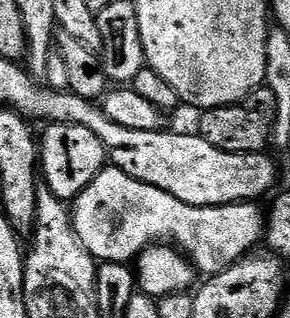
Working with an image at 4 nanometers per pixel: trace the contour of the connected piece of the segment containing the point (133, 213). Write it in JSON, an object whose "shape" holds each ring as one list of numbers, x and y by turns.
{"shape":[[106,167,72,202,73,226,83,247,98,262,132,262,150,245,172,242,189,258,198,274,212,275,230,269,250,252,252,245,262,244,267,233,267,217,260,204,238,203,195,207,136,181,116,167]]}

